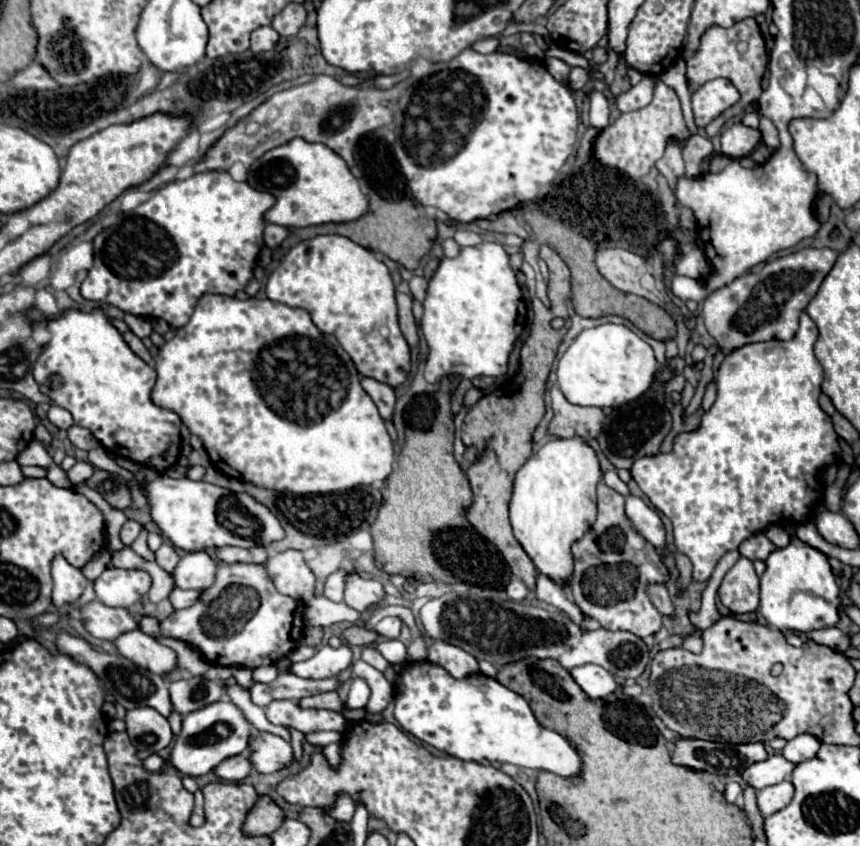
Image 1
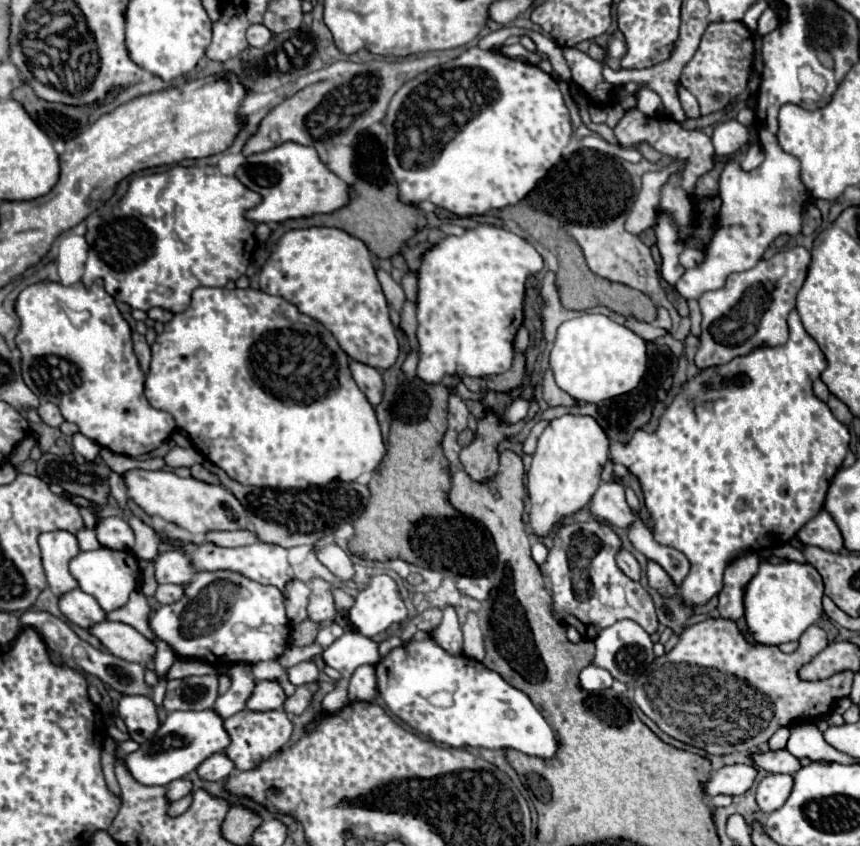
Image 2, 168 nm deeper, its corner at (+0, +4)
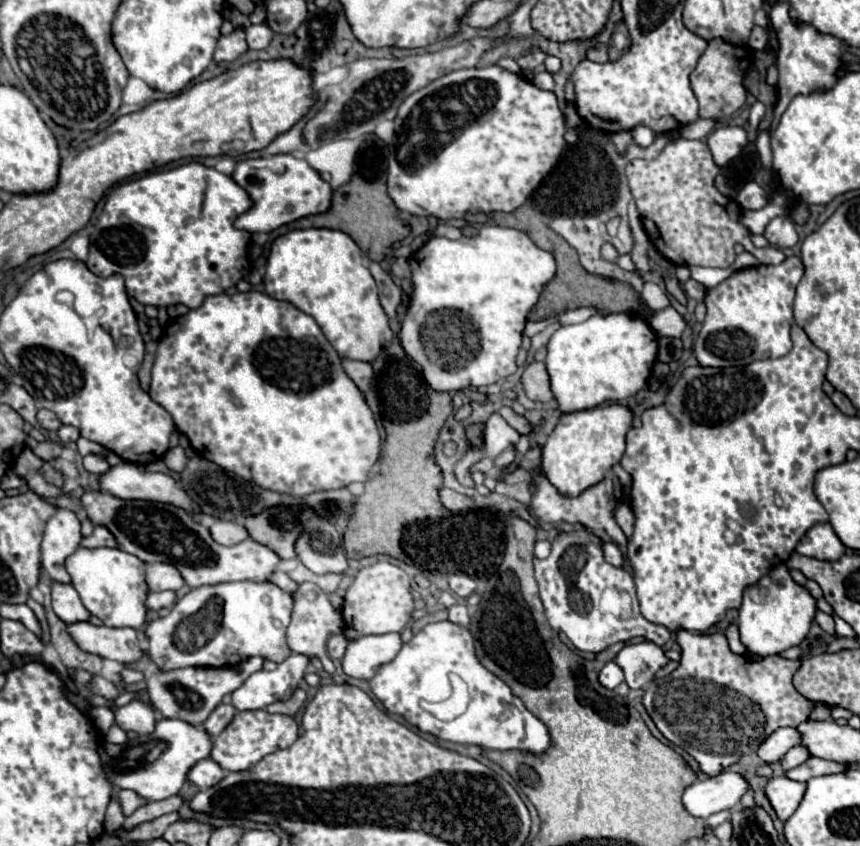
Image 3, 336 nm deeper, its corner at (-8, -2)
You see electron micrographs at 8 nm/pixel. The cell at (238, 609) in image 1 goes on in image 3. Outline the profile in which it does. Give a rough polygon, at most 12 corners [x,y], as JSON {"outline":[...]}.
{"outline":[[271,582],[193,588],[147,622],[161,670],[279,664],[291,596]]}

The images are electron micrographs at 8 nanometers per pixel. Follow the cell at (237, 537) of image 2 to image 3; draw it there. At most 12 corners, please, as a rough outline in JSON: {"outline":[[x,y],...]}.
{"outline":[[217,520],[211,536],[223,546],[247,540],[249,532],[241,524]]}

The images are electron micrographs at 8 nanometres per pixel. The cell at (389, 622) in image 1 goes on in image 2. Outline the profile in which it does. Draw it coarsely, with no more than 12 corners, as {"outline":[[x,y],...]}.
{"outline":[[371,576],[347,618],[375,636],[405,622],[407,608],[395,580]]}

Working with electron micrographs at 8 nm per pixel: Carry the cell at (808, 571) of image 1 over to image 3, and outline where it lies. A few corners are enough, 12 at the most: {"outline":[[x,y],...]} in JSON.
{"outline":[[785,564],[743,594],[739,632],[757,656],[811,630],[817,600]]}

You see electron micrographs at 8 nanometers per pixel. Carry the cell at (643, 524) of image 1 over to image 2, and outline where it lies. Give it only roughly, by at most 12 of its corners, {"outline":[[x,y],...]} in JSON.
{"outline":[[601,482],[589,510],[611,528],[625,528],[635,514],[621,482]]}

